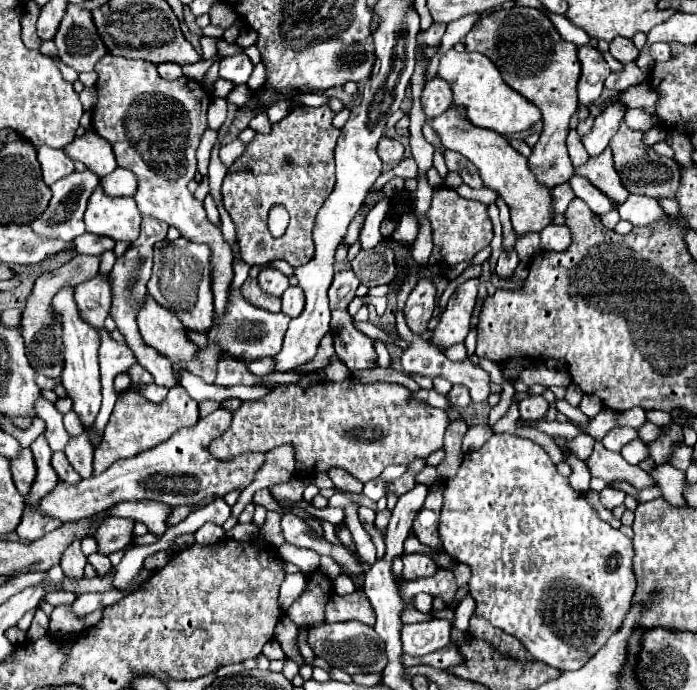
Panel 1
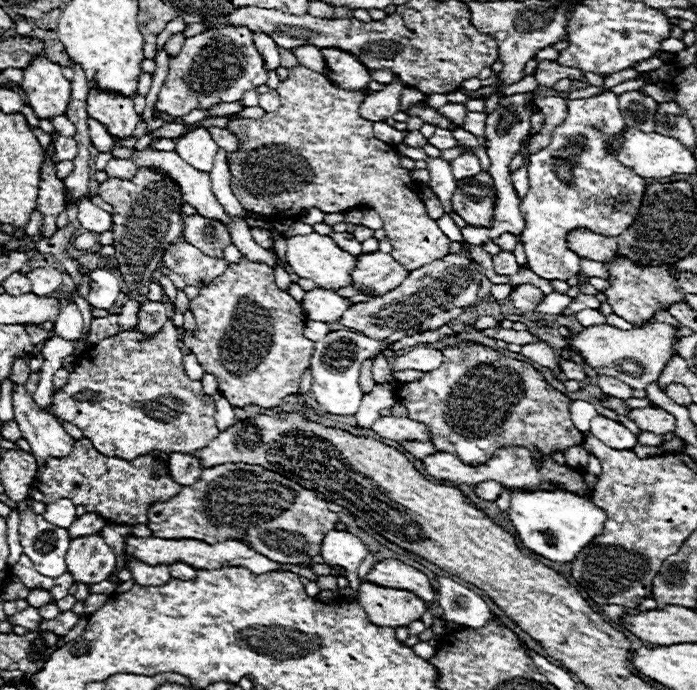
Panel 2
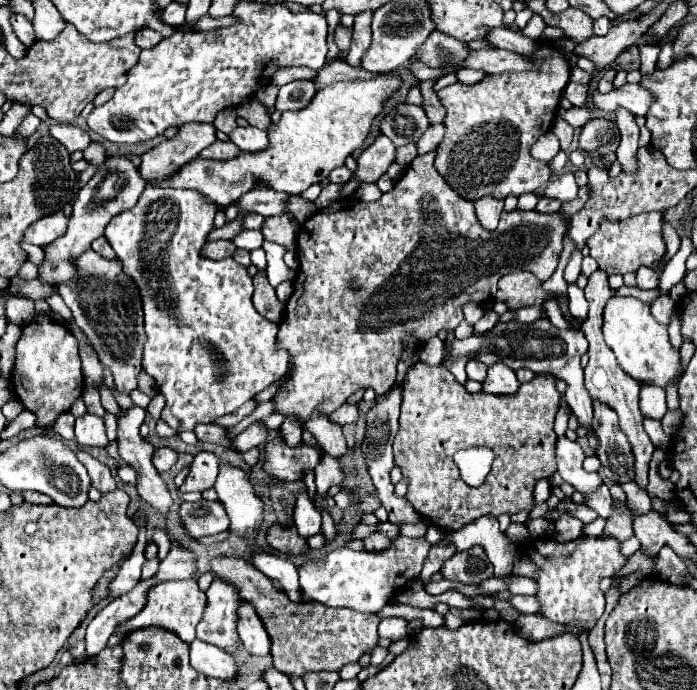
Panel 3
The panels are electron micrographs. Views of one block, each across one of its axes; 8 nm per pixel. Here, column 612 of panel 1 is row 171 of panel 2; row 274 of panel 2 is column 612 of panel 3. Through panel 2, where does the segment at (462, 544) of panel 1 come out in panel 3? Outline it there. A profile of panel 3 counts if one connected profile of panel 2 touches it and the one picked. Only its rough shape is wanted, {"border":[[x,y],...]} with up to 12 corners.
{"border":[[616,538],[524,544],[540,568],[540,614],[598,620]]}

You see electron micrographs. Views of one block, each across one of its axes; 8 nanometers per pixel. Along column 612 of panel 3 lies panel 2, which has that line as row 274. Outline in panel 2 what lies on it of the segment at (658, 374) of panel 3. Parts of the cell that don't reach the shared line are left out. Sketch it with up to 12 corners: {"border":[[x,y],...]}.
{"border":[[294,236],[288,262],[320,288],[352,286],[358,256],[330,236]]}

